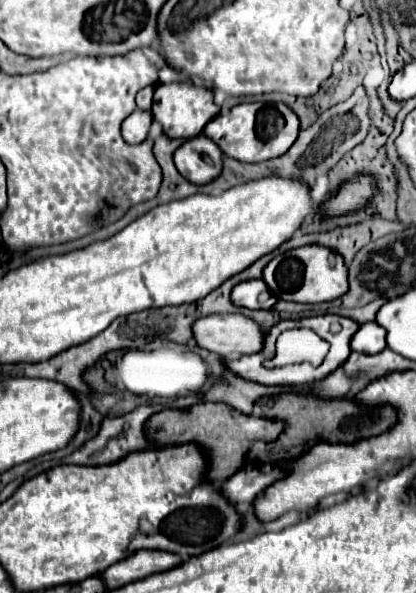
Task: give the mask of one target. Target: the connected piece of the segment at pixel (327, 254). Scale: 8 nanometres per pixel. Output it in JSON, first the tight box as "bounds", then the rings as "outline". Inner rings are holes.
{"bounds":[262,244,348,304],"outline":[[[306,244],[272,258],[264,268],[262,278],[268,284],[270,292],[280,300],[292,300],[304,304],[328,302],[348,292],[348,266],[344,264],[344,258],[332,248],[320,244]]]}

